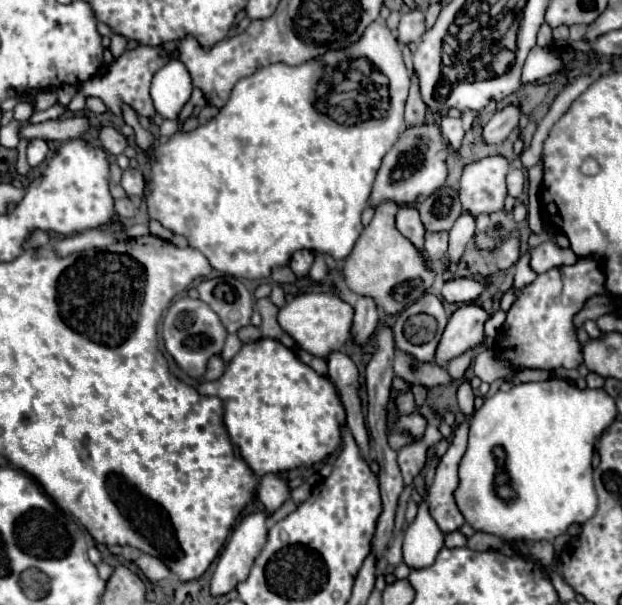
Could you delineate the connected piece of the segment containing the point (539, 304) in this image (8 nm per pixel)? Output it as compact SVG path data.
M593 257L579 259L575 265L561 265L537 275L537 279L521 291L521 295L507 311L507 319L499 331L503 333L503 341L501 349L497 349L497 355L501 359L511 361L513 367L527 367L531 351L535 357L533 367L537 369L551 371L559 367L579 367L583 363L583 353L579 353L583 345L577 341L573 317L583 307L585 299L589 299L591 295L605 293L603 283L605 275L599 269L597 259Z

